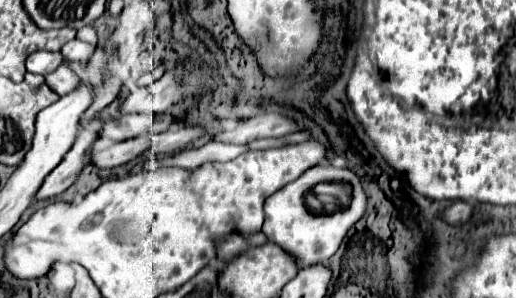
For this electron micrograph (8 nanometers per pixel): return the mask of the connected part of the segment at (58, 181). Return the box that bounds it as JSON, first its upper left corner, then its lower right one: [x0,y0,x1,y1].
[36,130,98,200]

